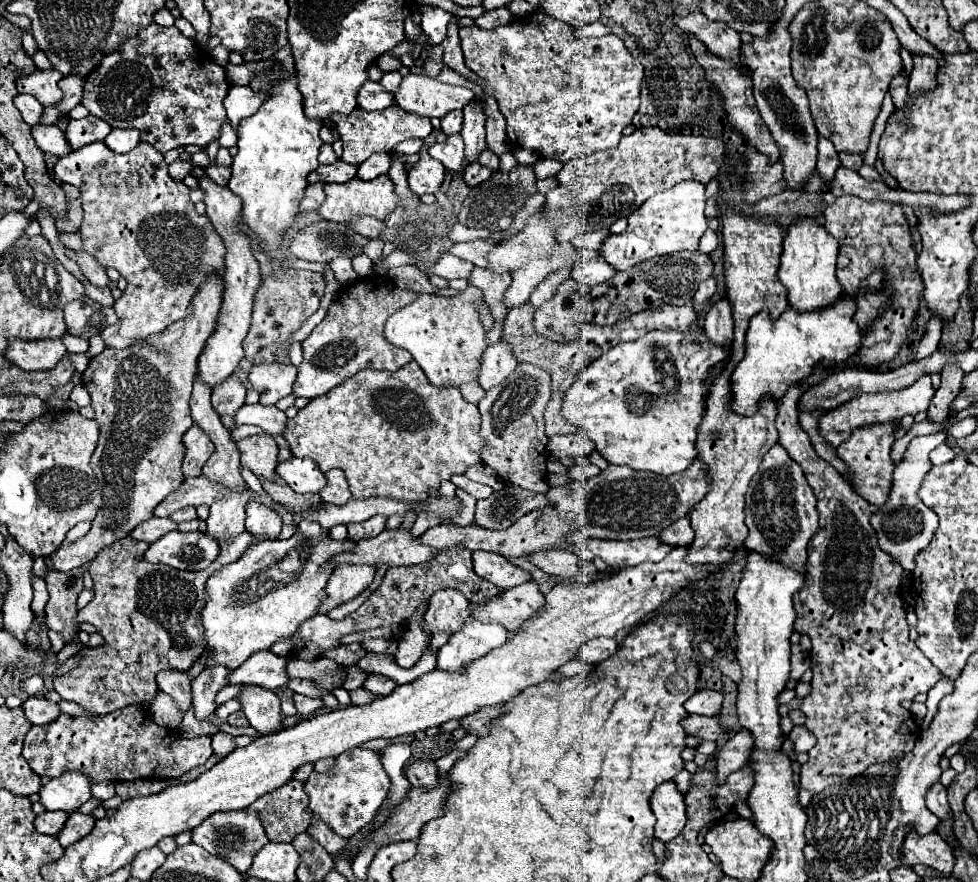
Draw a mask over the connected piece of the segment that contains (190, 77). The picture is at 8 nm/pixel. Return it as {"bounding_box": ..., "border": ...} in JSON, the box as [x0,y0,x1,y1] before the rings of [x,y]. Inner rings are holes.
{"bounding_box":[82,22,228,152],"border":[[[152,22],[146,28],[138,30],[136,38],[130,38],[116,52],[108,54],[94,72],[86,78],[82,104],[90,114],[106,120],[112,128],[138,128],[142,132],[140,140],[158,148],[158,152],[168,152],[178,146],[194,144],[206,148],[210,142],[220,138],[220,130],[226,122],[226,110],[222,100],[228,94],[228,80],[224,68],[216,62],[210,62],[210,56],[194,44],[192,38],[186,38],[176,26],[164,28]]]}

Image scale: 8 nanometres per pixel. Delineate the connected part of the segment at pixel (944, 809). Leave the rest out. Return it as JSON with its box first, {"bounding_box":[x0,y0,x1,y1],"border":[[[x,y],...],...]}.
{"bounding_box":[926,782,954,820],"border":[[[940,782],[934,784],[934,788],[928,790],[928,794],[926,794],[926,806],[940,820],[952,820],[954,818],[954,814],[950,812],[948,800],[946,800],[946,788]]]}

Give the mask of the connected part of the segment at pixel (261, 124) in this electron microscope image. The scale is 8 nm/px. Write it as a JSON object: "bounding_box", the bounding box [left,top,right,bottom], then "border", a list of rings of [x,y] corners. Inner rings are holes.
{"bounding_box":[228,78,322,262],"border":[[[254,78],[250,82],[252,90],[268,90],[270,98],[262,102],[260,110],[252,114],[250,118],[244,118],[238,128],[238,154],[232,162],[232,178],[228,188],[242,198],[242,222],[260,238],[260,250],[270,256],[272,262],[284,262],[284,234],[286,230],[298,220],[300,214],[300,202],[304,200],[304,192],[308,186],[306,176],[318,168],[318,152],[322,146],[322,140],[318,136],[318,130],[322,128],[320,120],[310,120],[304,116],[302,108],[302,94],[298,92],[296,80],[286,78],[272,86],[264,84],[260,78]]]}

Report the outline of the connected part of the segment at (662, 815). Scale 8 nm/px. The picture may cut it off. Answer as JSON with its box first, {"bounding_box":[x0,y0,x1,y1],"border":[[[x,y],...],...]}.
{"bounding_box":[650,780,686,842],"border":[[[668,780],[666,784],[660,784],[652,798],[650,798],[652,812],[656,814],[656,836],[662,842],[672,840],[680,834],[680,830],[686,824],[686,808],[684,808],[684,794],[678,792],[678,786],[674,780]]]}

